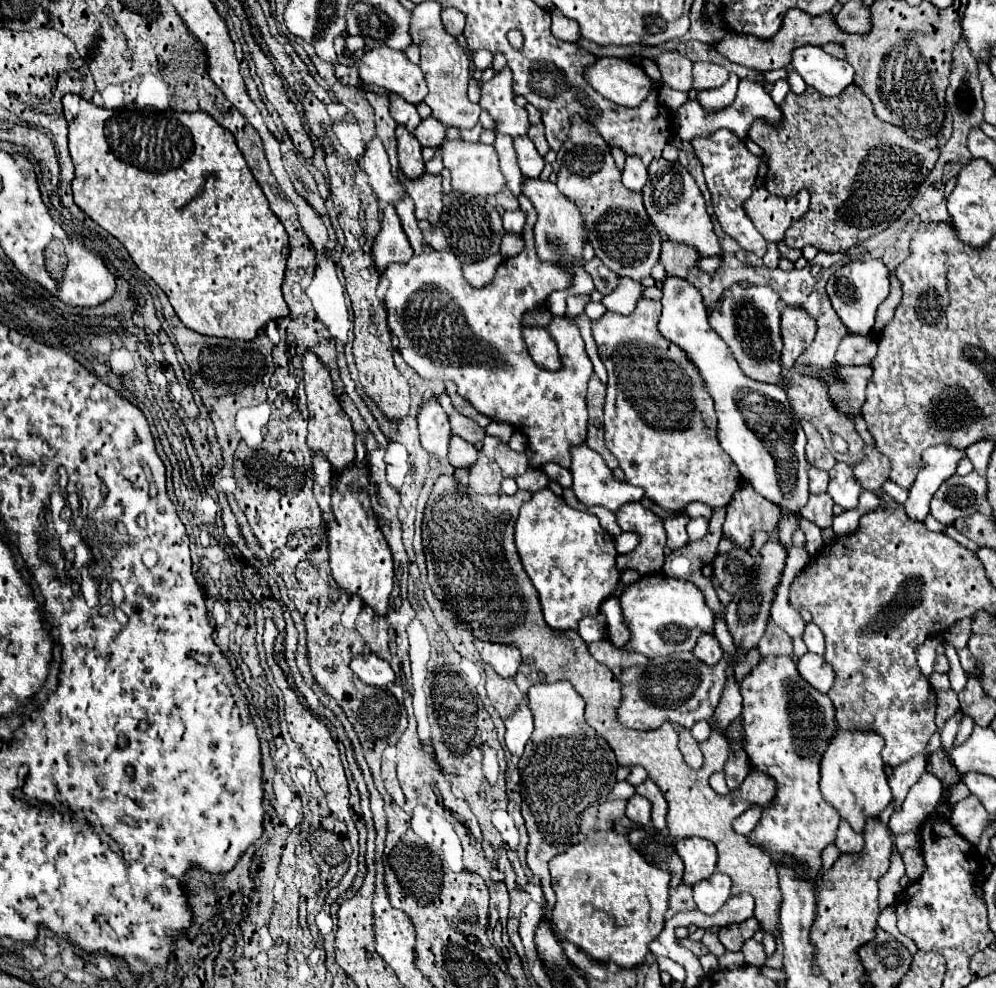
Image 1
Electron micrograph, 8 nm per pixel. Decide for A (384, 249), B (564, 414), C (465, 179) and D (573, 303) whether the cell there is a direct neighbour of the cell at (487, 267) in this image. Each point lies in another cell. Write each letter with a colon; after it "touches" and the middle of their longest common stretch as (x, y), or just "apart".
A: apart
B: touches (477, 286)
C: apart
D: apart

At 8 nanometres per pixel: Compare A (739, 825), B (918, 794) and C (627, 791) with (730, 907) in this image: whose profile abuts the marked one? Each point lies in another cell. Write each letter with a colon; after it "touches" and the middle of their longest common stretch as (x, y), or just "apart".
A: apart
B: apart
C: apart

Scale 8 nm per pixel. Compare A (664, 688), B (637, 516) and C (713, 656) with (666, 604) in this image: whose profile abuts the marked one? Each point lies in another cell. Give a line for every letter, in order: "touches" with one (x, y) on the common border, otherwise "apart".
A: touches (670, 653)
B: touches (651, 573)
C: touches (700, 636)

